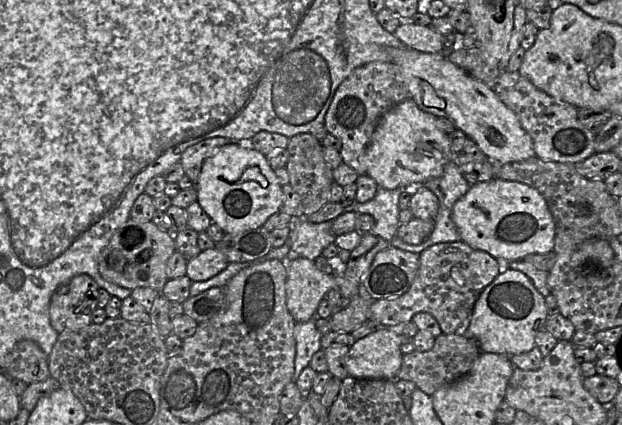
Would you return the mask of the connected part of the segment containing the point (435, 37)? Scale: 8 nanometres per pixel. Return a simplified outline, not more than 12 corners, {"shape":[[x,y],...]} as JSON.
{"shape":[[411,20],[393,34],[407,47],[440,53],[443,35]]}

